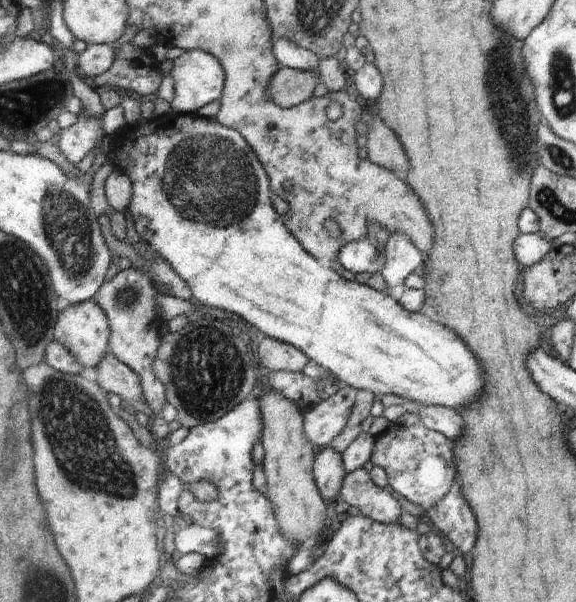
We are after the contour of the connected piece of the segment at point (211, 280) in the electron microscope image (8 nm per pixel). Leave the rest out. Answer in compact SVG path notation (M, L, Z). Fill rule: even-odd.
M172 114L167 118L150 120L146 124L128 125L124 131L114 137L113 144L110 147L112 147L111 151L124 151L124 153L129 153L131 156L127 167L121 168L127 172L133 181L134 197L129 210L135 223L135 229L140 234L140 237L154 246L190 284L190 287L193 287L194 295L199 304L203 308L218 307L237 313L250 322L256 330L261 330L270 337L296 346L310 360L327 369L330 374L338 379L341 386L334 395L331 395L327 400L318 402L315 408L310 411L304 412L304 433L311 444L318 444L318 447L326 448L331 439L334 439L340 433L340 430L344 429L351 416L357 390L368 390L376 397L391 393L406 398L407 401L415 401L422 406L440 406L457 412L460 412L462 407L474 403L484 393L484 371L482 371L478 359L470 353L470 349L466 349L466 343L458 337L457 333L450 331L442 324L433 322L421 313L408 311L392 296L380 293L372 289L368 284L359 284L341 277L338 273L334 273L332 269L320 267L316 257L310 255L301 246L301 242L285 226L283 216L276 211L274 201L272 201L274 191L270 174L266 171L265 164L262 163L257 151L254 151L252 144L246 139L245 135L242 135L241 131L197 114Z

